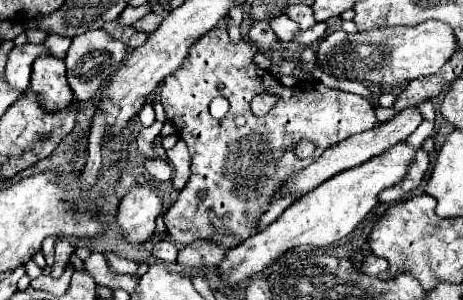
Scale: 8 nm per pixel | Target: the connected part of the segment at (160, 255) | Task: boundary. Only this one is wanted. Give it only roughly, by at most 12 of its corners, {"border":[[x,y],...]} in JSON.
{"border":[[171,239],[155,241],[153,255],[173,263],[177,247]]}

